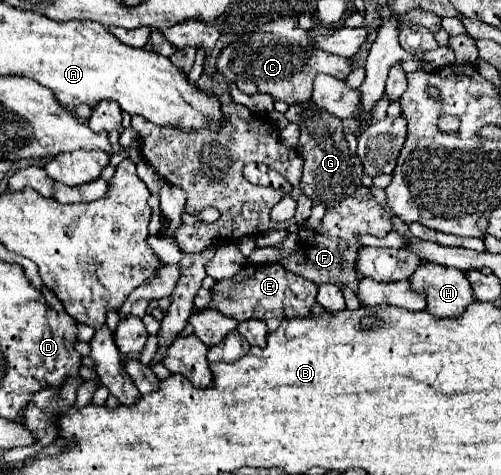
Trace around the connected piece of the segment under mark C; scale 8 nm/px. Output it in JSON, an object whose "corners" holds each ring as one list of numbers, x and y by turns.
{"corners":[[280,17,266,23,262,31,266,33,252,37,252,43,232,43,220,53,216,69,232,83,254,81,260,93,268,93,276,101,292,105,310,99,312,83,318,73,346,79,352,71,352,59,336,57,332,53,320,51,318,47,312,47,312,43,308,43,306,29,298,25,298,17]]}

